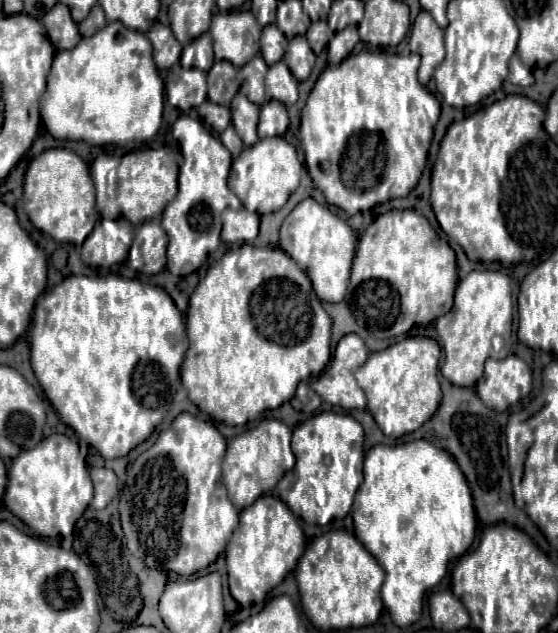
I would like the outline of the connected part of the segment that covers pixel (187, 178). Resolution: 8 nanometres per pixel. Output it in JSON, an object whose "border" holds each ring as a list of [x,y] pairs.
{"border":[[[181,115],[171,133],[181,145],[183,165],[179,169],[179,193],[163,211],[163,229],[169,237],[167,269],[173,275],[185,277],[197,271],[221,243],[221,213],[227,207],[227,197],[231,193],[227,187],[231,153],[203,127],[199,118]]]}

